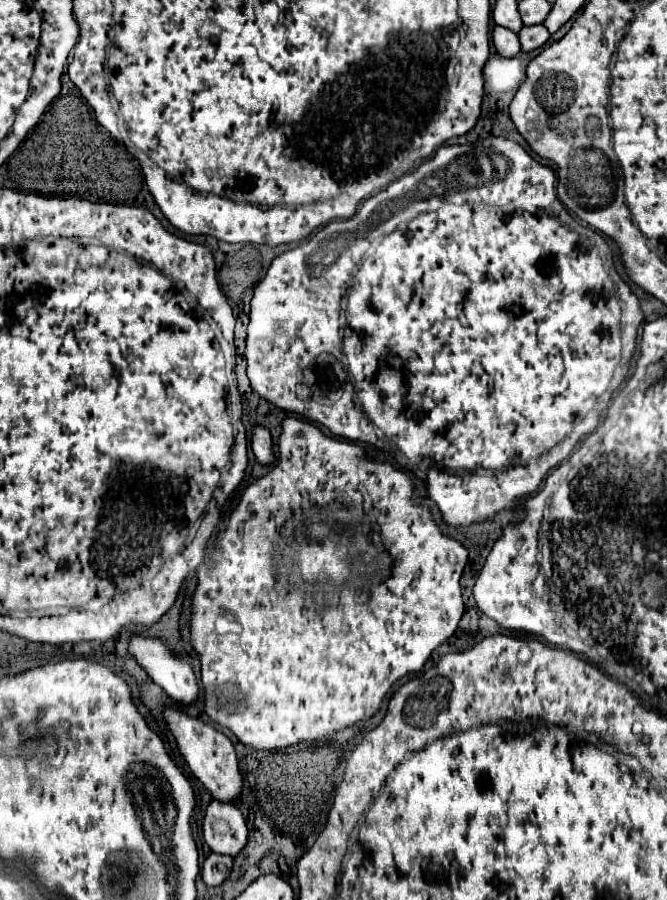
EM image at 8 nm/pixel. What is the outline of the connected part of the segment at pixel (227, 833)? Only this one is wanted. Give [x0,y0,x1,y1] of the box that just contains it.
[202,800,248,856]

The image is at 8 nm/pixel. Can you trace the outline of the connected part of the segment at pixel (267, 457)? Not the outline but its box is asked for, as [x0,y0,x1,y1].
[252,424,274,466]

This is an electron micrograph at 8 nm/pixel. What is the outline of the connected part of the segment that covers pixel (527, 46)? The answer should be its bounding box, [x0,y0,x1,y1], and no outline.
[518,24,550,52]

